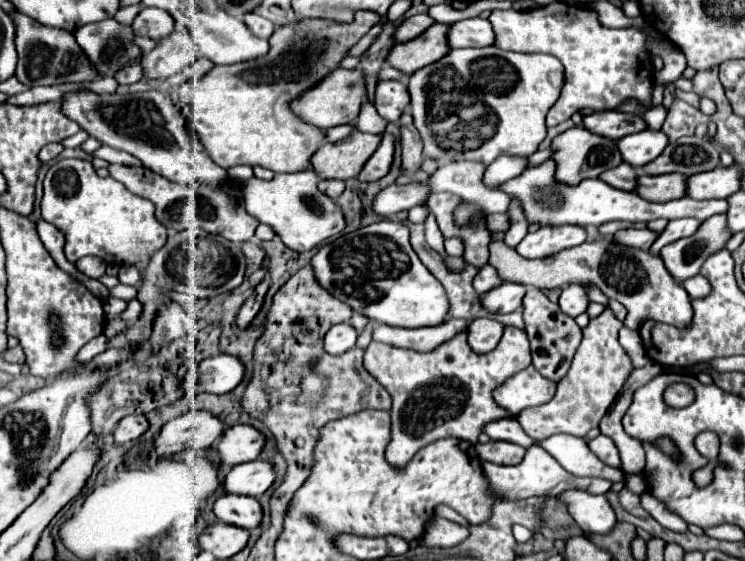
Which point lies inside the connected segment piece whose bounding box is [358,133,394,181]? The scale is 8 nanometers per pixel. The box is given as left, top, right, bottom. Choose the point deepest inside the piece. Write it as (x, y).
(378, 165)

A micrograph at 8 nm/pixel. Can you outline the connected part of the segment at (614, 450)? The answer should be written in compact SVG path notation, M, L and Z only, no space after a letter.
M598 435L598 437L590 439L588 445L590 445L590 449L592 449L592 451L594 451L594 453L604 461L604 463L622 469L618 447L614 445L614 441L610 441L610 437L606 437L606 435Z

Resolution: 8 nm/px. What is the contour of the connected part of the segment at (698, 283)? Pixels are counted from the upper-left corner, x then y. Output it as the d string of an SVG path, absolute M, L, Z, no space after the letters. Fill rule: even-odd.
M694 275L690 279L686 279L682 283L682 287L686 289L686 293L694 299L694 297L706 297L710 293L710 283L702 277L702 275Z

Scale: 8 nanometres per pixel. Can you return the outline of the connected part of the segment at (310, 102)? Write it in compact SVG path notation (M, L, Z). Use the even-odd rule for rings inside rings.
M336 69L322 83L318 83L314 89L300 95L300 99L296 99L292 103L292 111L316 127L330 129L330 127L338 127L344 123L352 123L358 117L358 111L362 107L362 99L366 99L364 73L358 69L352 69L352 71L350 69Z

